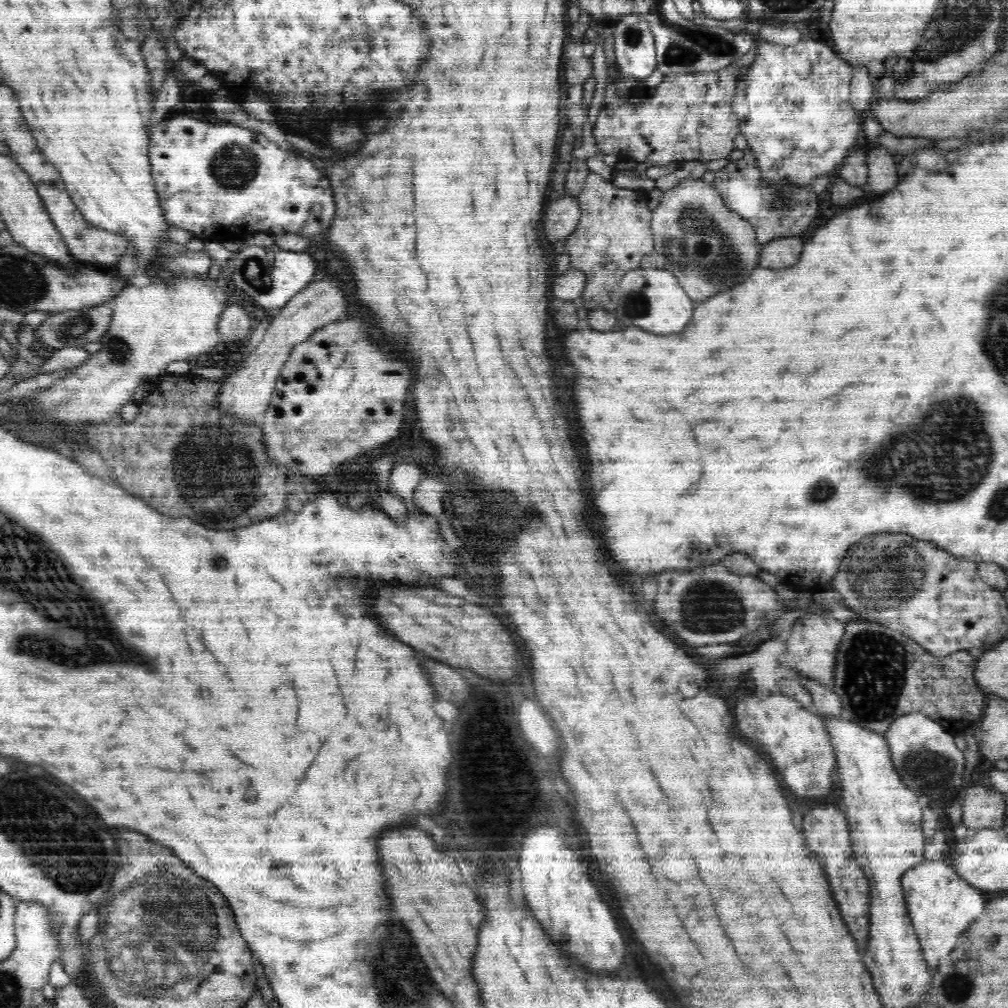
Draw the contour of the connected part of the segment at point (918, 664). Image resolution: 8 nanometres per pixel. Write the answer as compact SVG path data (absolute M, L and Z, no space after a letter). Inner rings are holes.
M848 621L846 633L837 654L832 690L840 697L843 714L846 720L884 735L890 724L909 714L910 711L920 711L936 722L944 722L944 730L952 730L952 734L962 732L970 722L981 719L982 710L986 706L986 696L976 690L975 670L977 659L968 651L958 651L947 657L937 657L928 650L922 649L915 641L904 633L868 621Z

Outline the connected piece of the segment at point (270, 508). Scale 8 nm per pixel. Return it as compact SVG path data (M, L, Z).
M188 374L164 376L154 386L152 396L140 406L134 422L126 424L122 420L122 424L110 422L92 426L86 432L88 442L102 454L120 486L132 490L132 494L140 494L140 498L148 498L148 502L152 502L156 510L164 510L164 514L188 514L188 518L196 518L196 522L204 522L204 526L220 526L220 530L228 530L228 526L244 526L244 522L256 522L256 518L268 518L268 514L284 510L284 502L288 500L284 482L288 470L267 458L260 428L242 424L238 422L240 417L218 407L222 388L222 382L208 382Z

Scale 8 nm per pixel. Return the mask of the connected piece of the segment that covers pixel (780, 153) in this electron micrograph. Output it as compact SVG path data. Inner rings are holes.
M756 35L753 45L757 46L757 55L747 67L744 79L737 80L732 98L732 111L739 119L742 137L746 138L747 146L754 152L756 167L768 184L791 182L795 186L812 187L816 178L828 176L836 170L836 166L843 164L863 131L861 116L853 110L849 99L854 67L834 48L813 39L800 39L798 44L784 46Z

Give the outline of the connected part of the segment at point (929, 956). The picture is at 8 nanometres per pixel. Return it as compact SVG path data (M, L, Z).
M925 860L903 874L902 885L907 911L927 965L934 971L944 956L948 956L956 938L962 934L979 916L986 902L982 891L968 886L947 860L929 862Z

